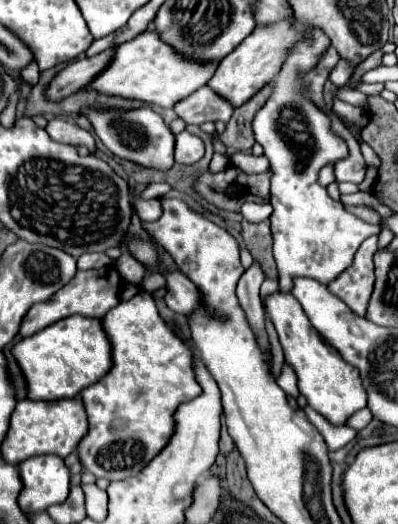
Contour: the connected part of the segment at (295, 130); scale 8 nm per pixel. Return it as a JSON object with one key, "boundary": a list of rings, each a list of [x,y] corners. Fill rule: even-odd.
{"boundary":[[[315,31],[315,39],[311,39],[311,43],[307,43],[307,39],[297,43],[275,79],[275,93],[253,121],[255,141],[263,147],[265,157],[271,163],[269,201],[273,205],[273,215],[269,221],[281,293],[289,293],[293,289],[295,277],[311,277],[327,285],[353,263],[353,253],[359,249],[359,245],[367,237],[381,231],[379,223],[367,223],[345,211],[345,207],[333,201],[327,189],[317,183],[319,169],[323,165],[335,163],[347,155],[343,139],[329,129],[329,117],[309,99],[303,99],[303,87],[297,77],[299,71],[315,67],[325,49],[327,37],[319,35],[319,31]]]}

